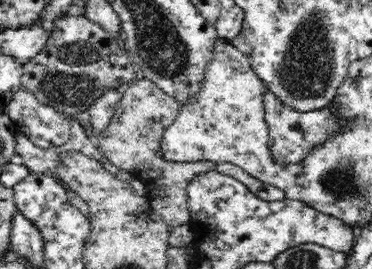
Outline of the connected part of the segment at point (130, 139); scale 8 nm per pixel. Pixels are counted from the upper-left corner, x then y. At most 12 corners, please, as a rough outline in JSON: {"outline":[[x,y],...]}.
{"outline":[[145,78],[95,134],[108,165],[148,186],[169,228],[192,224],[189,183],[213,160],[164,157],[181,103]]}

